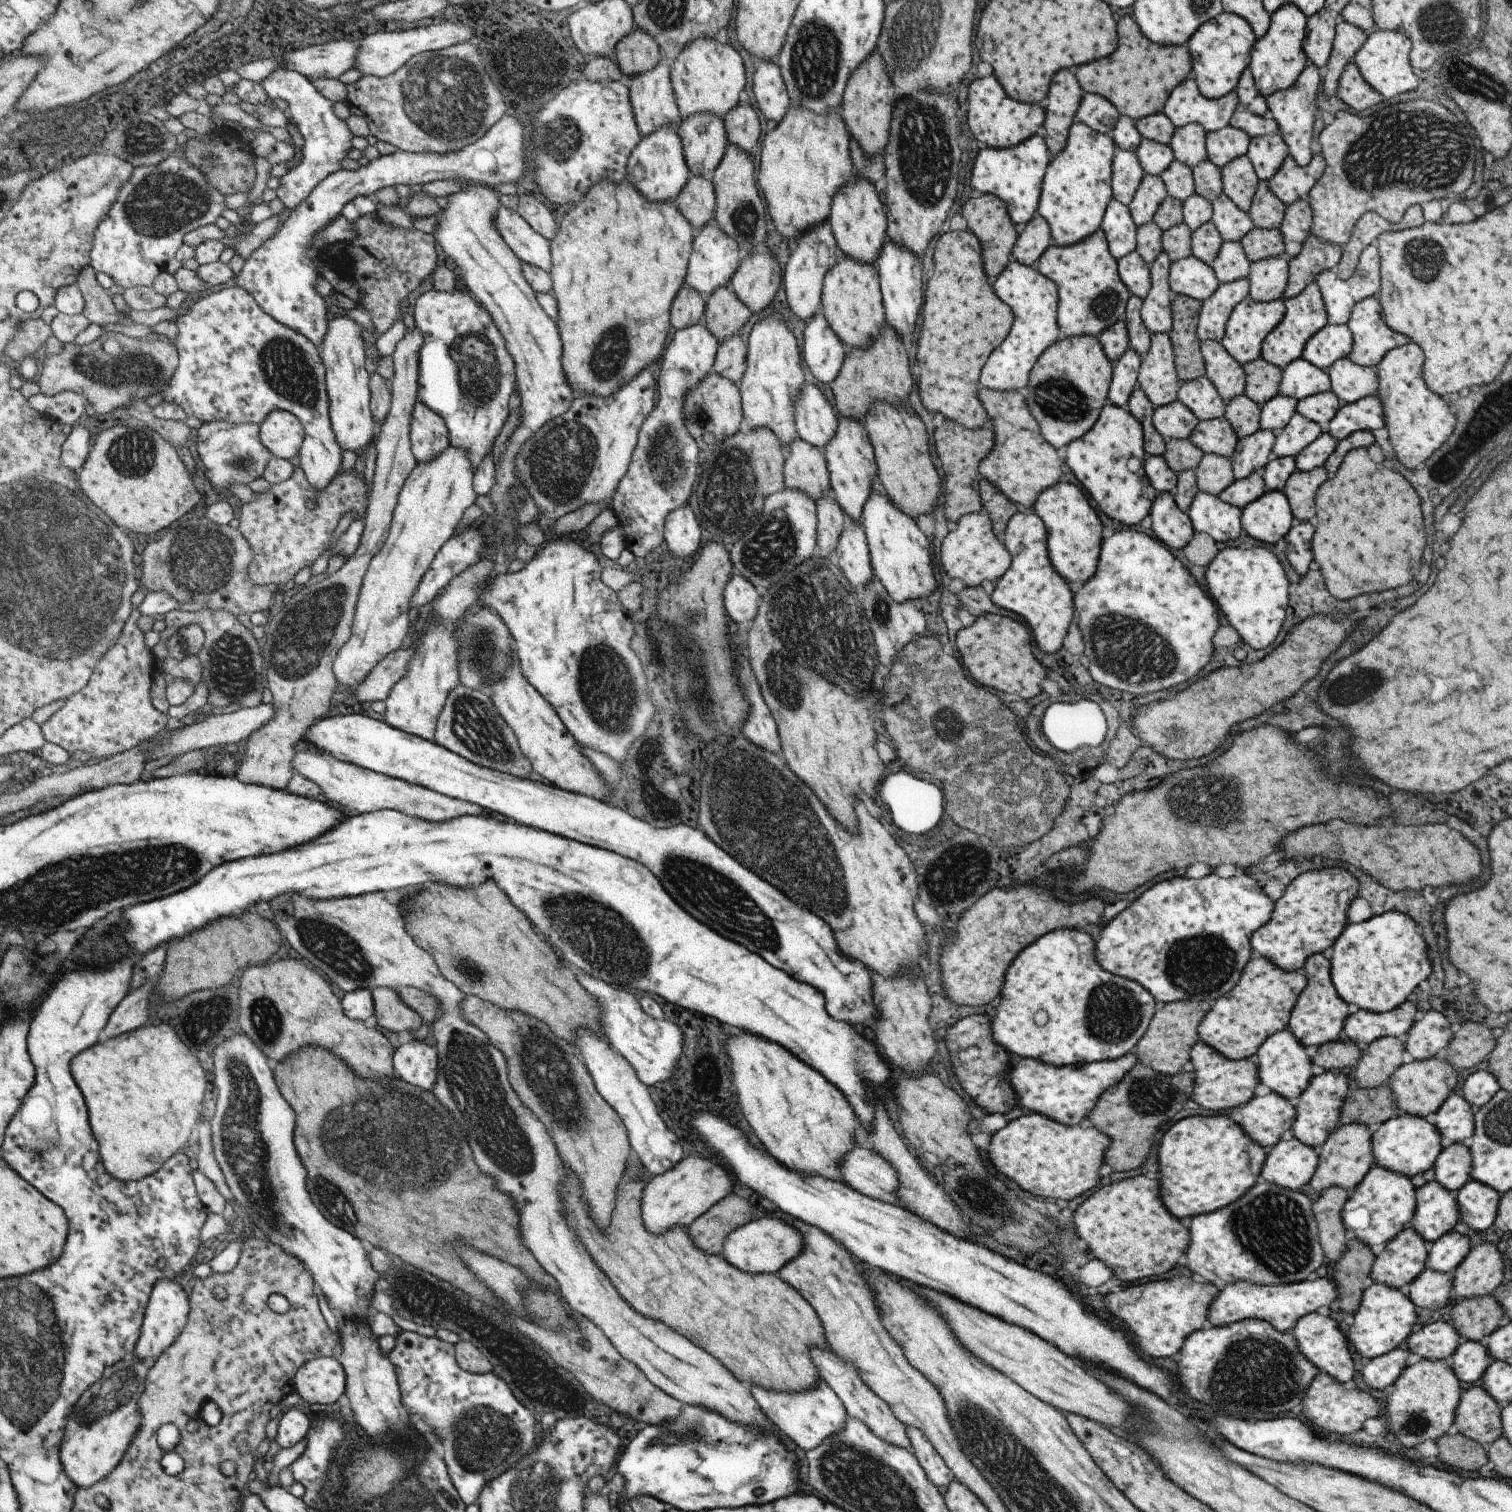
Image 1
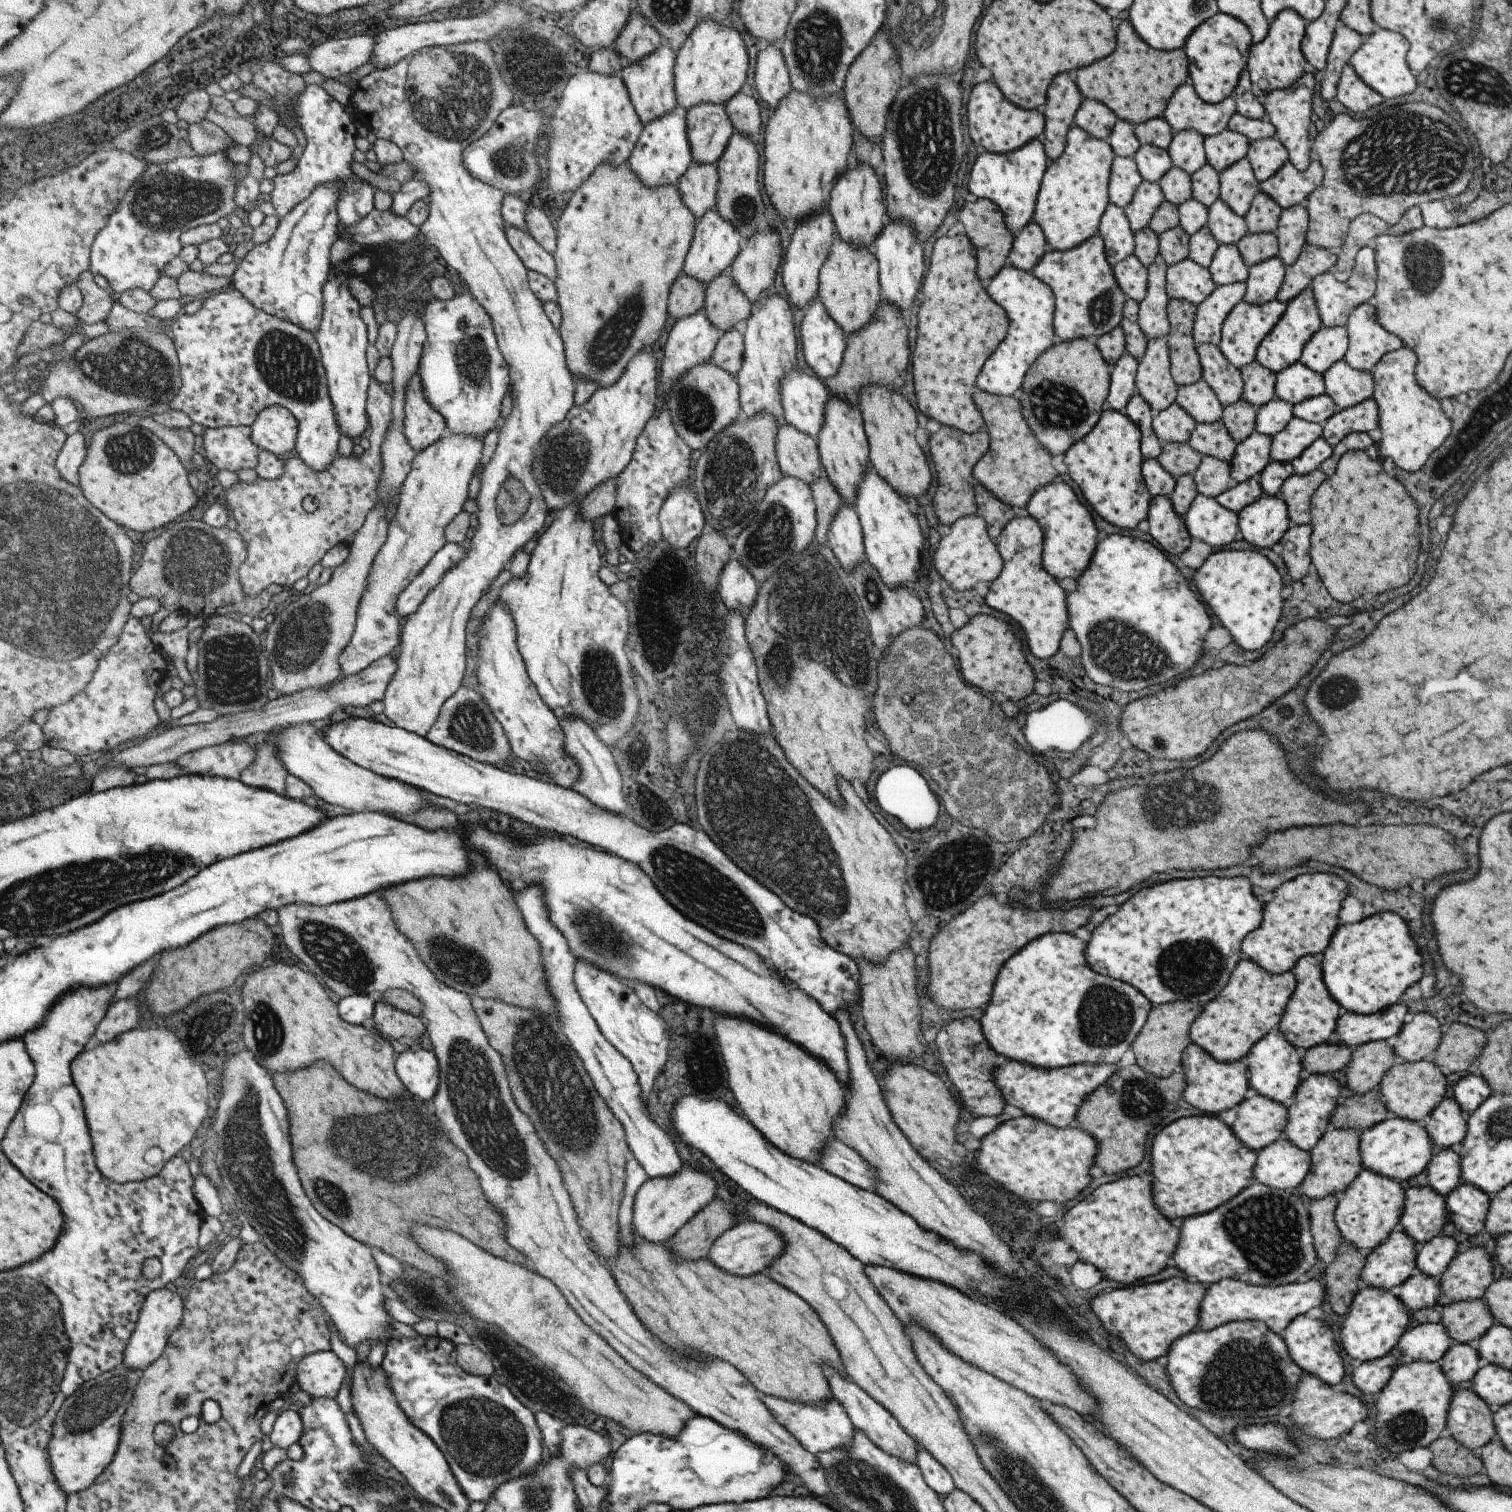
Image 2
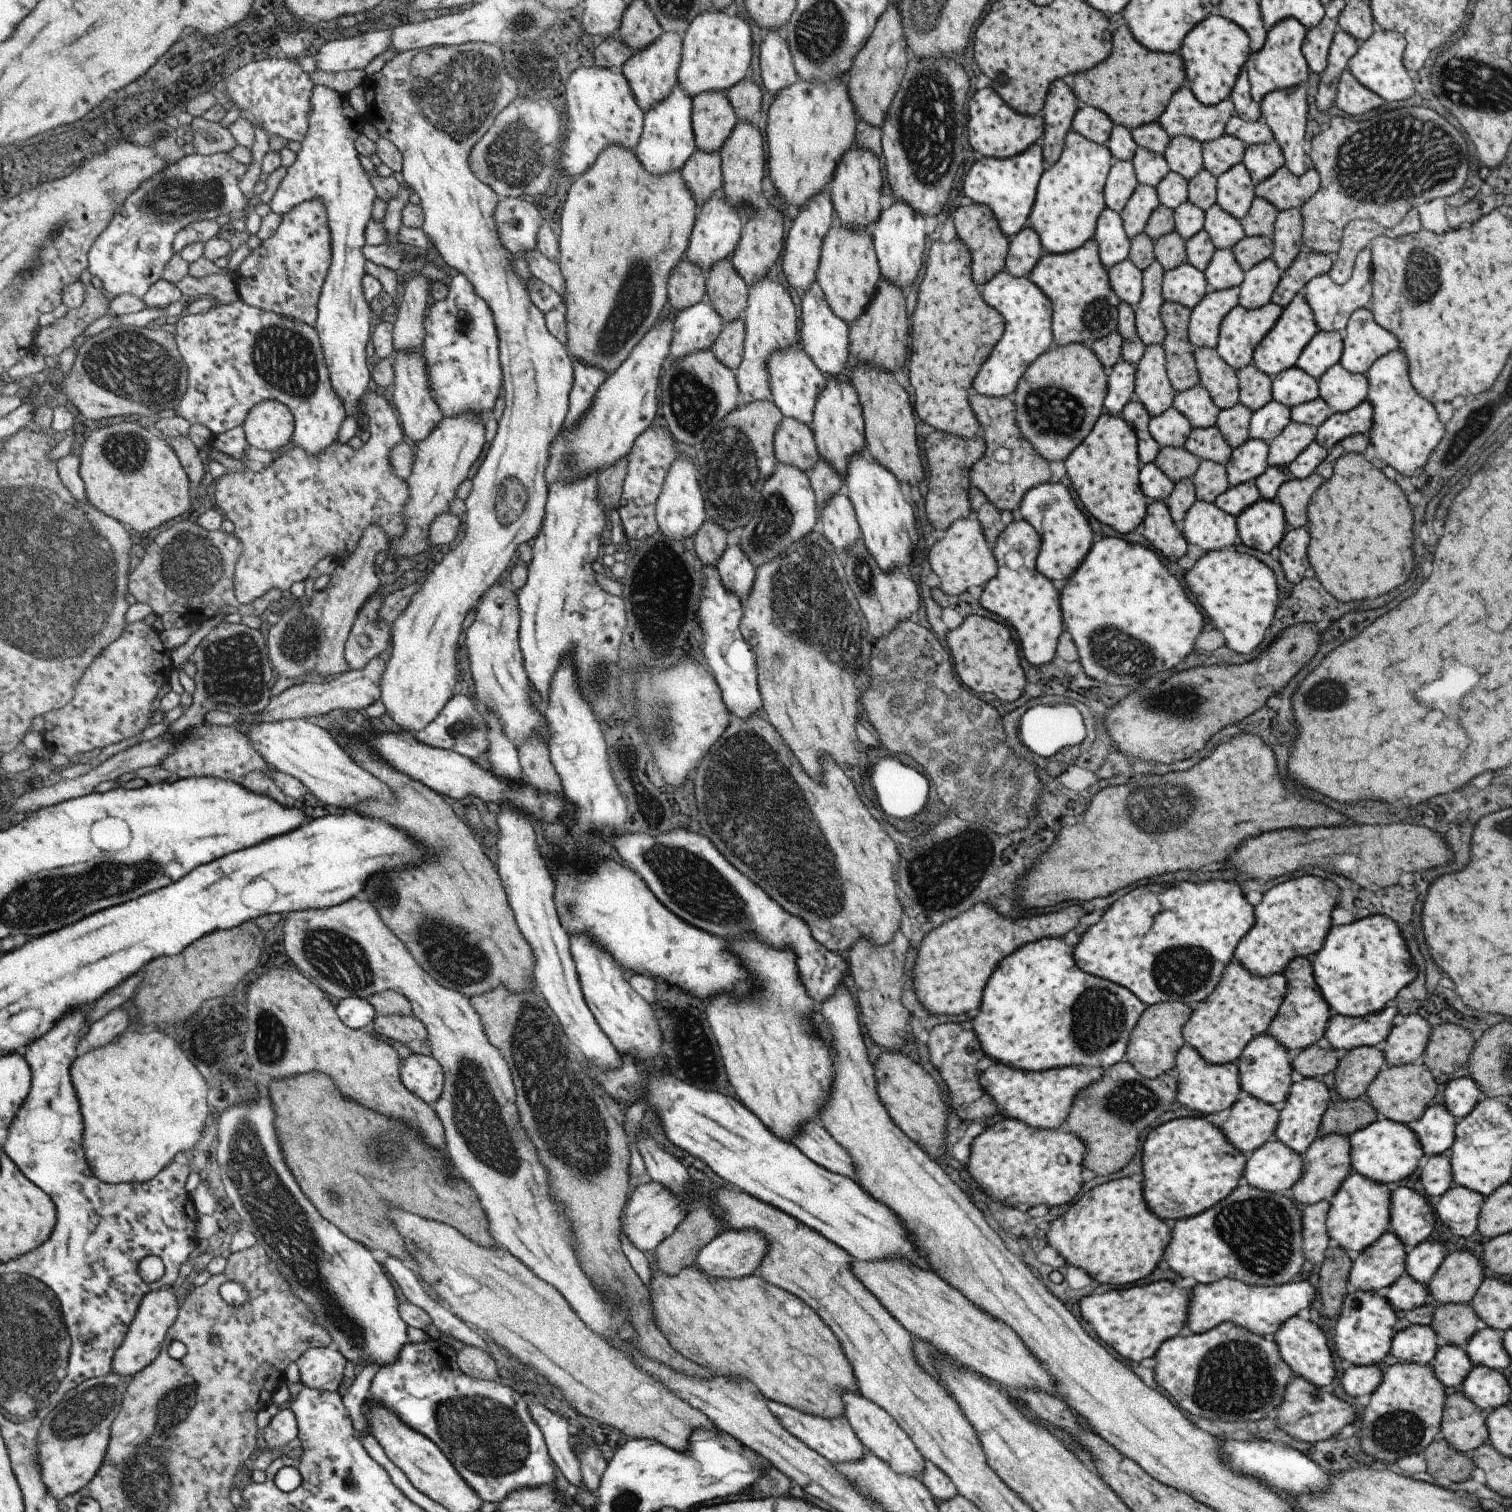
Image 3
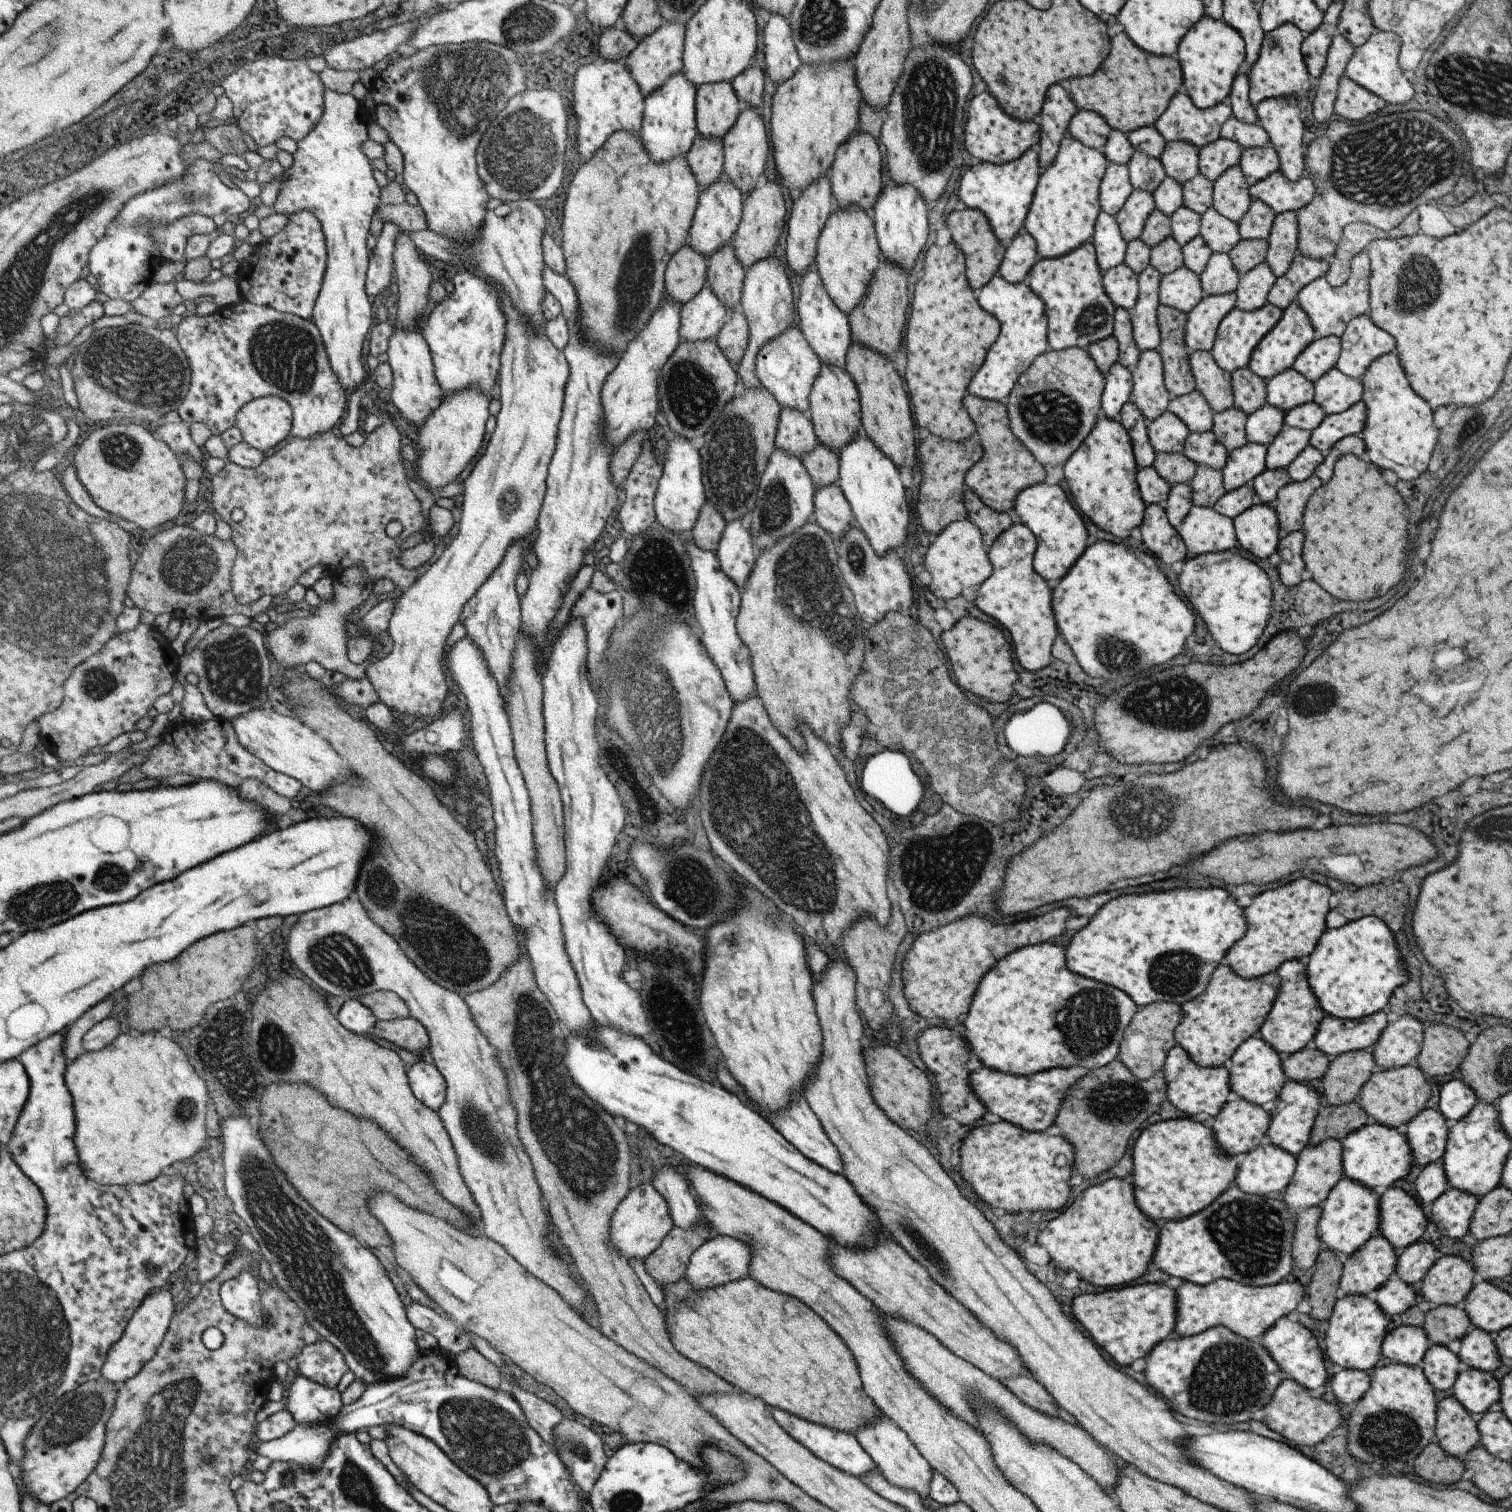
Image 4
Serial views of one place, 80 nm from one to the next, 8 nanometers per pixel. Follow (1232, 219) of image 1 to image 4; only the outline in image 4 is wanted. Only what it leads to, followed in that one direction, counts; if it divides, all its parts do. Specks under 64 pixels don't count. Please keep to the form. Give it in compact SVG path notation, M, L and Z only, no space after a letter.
M1213 207L1200 215L1198 234L1213 253L1227 253L1240 239L1237 224L1221 216Z

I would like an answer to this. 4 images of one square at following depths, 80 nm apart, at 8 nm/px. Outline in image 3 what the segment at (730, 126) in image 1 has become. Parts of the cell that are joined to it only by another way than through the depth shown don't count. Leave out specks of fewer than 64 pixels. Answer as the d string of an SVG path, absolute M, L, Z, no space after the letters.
M747 75L743 80L728 88L726 99L735 113L737 122L755 124L758 119L761 104L761 90L749 80Z

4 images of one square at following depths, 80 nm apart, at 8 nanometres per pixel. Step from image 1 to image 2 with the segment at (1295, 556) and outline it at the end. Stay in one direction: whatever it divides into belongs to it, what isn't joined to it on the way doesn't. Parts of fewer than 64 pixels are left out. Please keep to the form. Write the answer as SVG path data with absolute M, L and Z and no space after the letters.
M1309 524L1291 526L1279 540L1282 546L1280 557L1294 581L1303 578L1311 564L1309 532L1311 532Z

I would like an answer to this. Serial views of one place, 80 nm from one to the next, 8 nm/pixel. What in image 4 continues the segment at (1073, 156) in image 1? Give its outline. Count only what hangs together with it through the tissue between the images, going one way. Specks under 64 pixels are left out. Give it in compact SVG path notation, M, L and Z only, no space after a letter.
M1065 135L1049 167L1042 170L1022 230L1032 236L1039 258L1055 258L1089 242L1099 214L1098 186L1107 162L1102 151L1089 148Z

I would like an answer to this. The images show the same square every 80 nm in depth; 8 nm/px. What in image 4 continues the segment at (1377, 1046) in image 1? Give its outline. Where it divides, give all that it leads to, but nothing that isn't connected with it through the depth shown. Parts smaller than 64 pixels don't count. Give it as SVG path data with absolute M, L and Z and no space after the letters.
M1370 1050L1338 1054L1331 1058L1322 1076L1323 1098L1329 1105L1342 1105L1356 1100L1360 1088L1372 1075L1375 1066Z

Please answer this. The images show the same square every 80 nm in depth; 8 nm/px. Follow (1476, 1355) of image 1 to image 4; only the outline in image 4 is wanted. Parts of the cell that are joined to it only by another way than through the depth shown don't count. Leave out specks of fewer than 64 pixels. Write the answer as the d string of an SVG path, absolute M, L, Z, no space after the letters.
M1430 1345L1419 1366L1434 1390L1449 1390L1457 1375L1464 1369L1463 1362L1445 1345Z

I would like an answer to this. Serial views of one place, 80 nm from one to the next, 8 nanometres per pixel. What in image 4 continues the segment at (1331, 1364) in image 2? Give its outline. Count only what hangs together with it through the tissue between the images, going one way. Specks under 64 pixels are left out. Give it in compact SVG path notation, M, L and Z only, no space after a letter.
M1285 1316L1278 1318L1260 1337L1262 1347L1271 1355L1272 1361L1285 1372L1287 1378L1304 1386L1307 1390L1327 1384L1329 1377L1323 1362L1323 1350L1317 1347L1317 1340L1308 1328L1298 1321L1291 1322Z

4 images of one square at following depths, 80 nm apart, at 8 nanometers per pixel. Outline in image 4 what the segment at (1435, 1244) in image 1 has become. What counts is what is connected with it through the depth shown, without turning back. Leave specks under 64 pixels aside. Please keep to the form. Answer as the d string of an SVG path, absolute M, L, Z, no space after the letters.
M1419 1239L1402 1250L1397 1256L1394 1273L1406 1283L1415 1284L1427 1274L1427 1271L1438 1259L1438 1251L1432 1244Z

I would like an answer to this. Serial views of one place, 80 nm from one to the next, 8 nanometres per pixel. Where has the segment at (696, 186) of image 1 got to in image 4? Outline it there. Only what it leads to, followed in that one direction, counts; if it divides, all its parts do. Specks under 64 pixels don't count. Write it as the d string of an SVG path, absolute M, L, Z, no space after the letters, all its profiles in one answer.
M697 135L694 144L684 156L697 180L700 190L710 187L722 173L723 151L721 139Z

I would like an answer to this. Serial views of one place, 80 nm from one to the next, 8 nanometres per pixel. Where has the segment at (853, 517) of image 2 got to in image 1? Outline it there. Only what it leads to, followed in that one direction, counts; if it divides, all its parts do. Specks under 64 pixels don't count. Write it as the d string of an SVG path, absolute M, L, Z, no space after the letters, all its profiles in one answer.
M847 521L832 554L834 565L853 588L865 587L874 578L866 538L859 524Z

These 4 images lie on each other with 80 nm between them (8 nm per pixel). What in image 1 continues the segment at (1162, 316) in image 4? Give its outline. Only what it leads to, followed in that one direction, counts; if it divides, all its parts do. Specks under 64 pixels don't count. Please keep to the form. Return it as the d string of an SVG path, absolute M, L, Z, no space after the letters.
M1180 294L1173 295L1171 299L1172 325L1168 336L1174 354L1176 377L1181 384L1205 375L1204 360L1196 337L1201 302Z

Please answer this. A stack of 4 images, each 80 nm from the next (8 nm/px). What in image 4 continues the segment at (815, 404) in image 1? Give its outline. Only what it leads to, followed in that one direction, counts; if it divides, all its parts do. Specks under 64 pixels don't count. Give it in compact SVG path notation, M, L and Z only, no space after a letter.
M797 328L785 329L778 337L768 341L756 354L755 370L760 384L777 401L781 409L791 409L809 418L809 395L812 382L820 371L820 360Z

